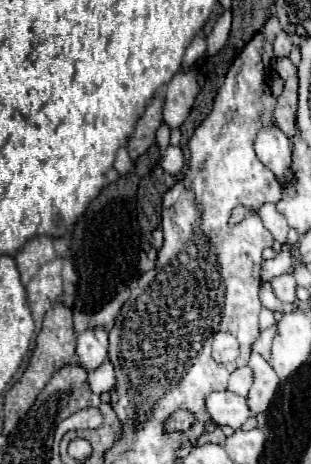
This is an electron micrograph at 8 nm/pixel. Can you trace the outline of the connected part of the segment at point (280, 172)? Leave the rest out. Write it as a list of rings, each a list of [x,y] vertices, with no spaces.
[[[268,124],[260,128],[254,140],[254,150],[260,162],[270,168],[280,182],[288,182],[290,178],[290,162],[292,162],[292,146],[288,136],[276,126]]]

